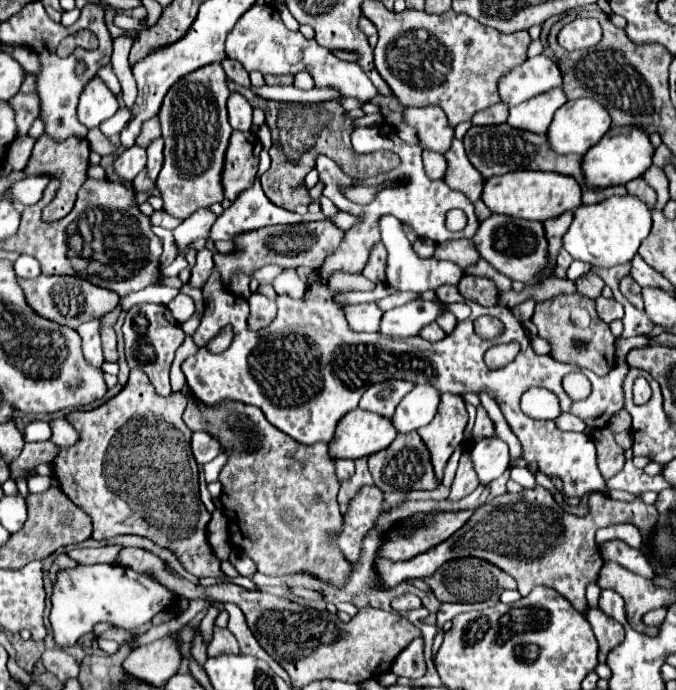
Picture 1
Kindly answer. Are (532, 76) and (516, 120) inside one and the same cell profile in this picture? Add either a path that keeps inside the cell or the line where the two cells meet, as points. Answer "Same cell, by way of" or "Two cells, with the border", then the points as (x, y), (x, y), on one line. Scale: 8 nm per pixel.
Two cells, with the border (510, 108), (516, 107), (537, 95), (542, 95), (549, 91), (549, 89), (562, 86)

